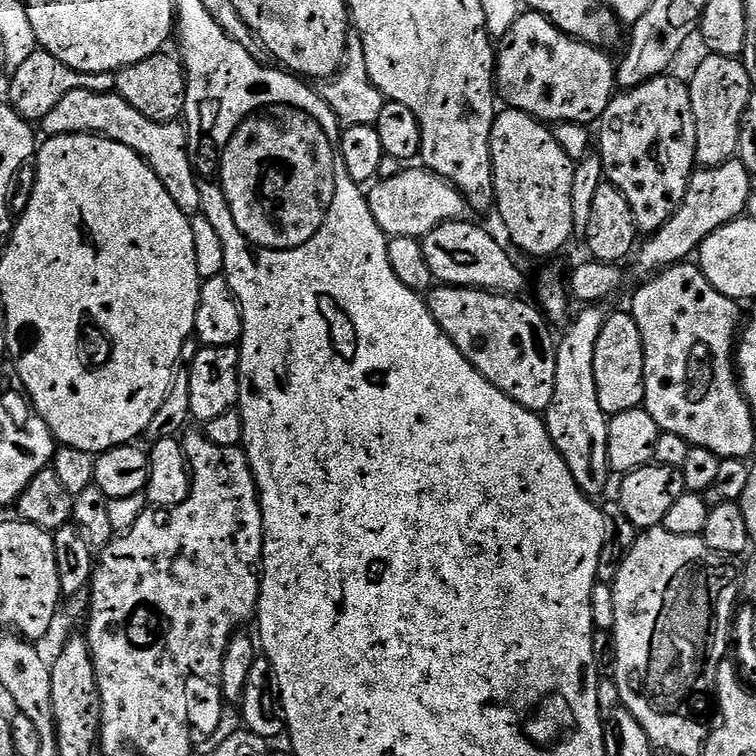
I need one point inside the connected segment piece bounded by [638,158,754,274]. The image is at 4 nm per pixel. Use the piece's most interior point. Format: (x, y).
(715, 196)

